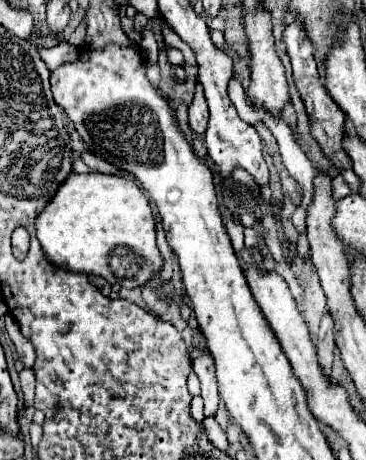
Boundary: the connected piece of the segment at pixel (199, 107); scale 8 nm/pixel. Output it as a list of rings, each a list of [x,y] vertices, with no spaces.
[[[197,85],[195,99],[189,105],[189,123],[191,123],[191,129],[197,133],[197,137],[201,137],[205,133],[207,119],[209,119],[209,109],[207,109],[207,101],[203,97],[203,87]]]

